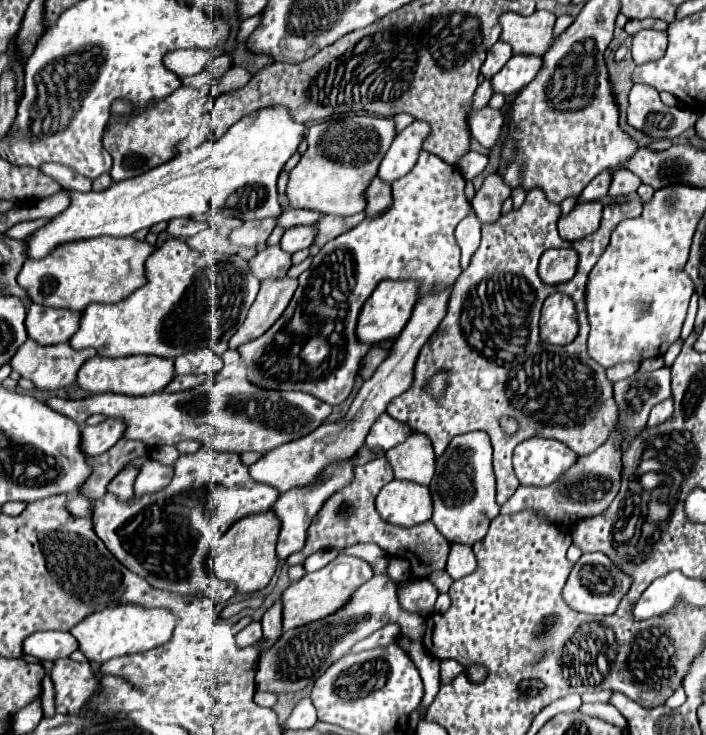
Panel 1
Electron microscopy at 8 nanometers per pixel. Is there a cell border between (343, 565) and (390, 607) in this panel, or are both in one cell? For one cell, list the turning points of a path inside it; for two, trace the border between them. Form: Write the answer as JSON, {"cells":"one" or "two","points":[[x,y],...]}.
{"cells":"two","points":[[322,620],[347,607],[350,600],[353,599],[353,595],[358,591],[358,588],[361,588],[373,576],[371,566],[365,560],[344,552]]}

